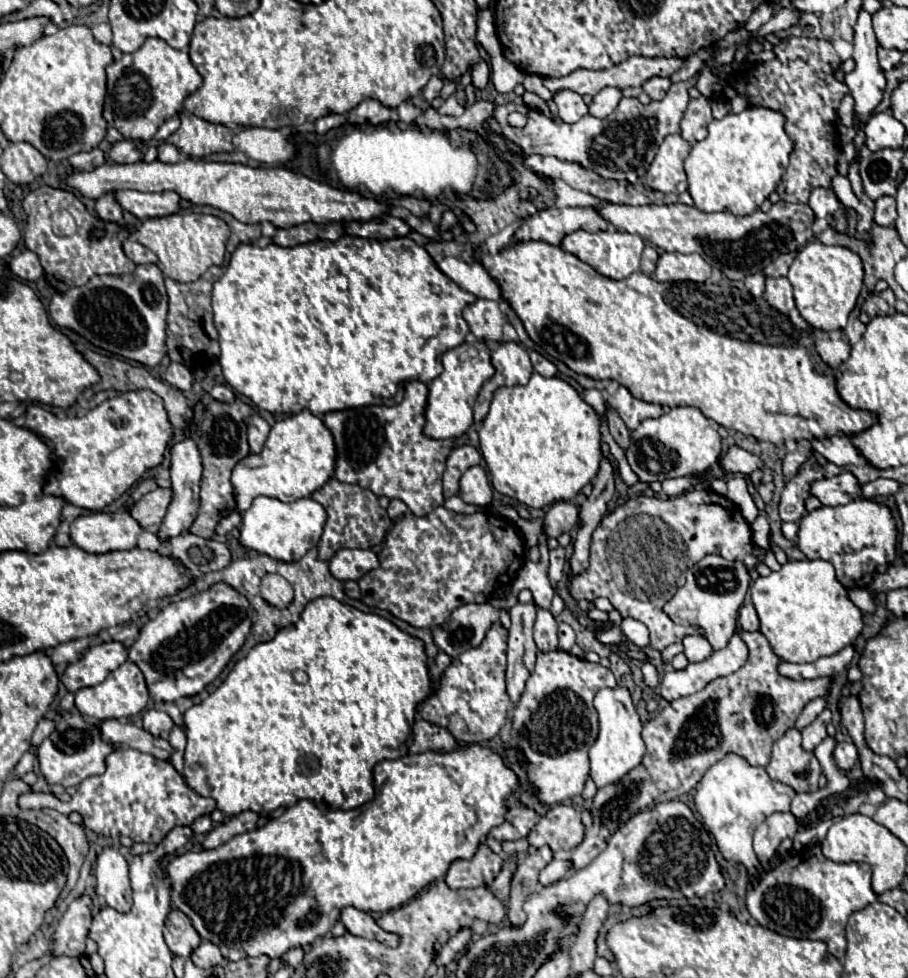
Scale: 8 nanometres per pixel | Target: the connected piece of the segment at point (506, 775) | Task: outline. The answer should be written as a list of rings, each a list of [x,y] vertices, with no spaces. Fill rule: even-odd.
[[[468,745],[462,749],[454,749],[450,753],[428,751],[428,753],[418,753],[418,755],[404,755],[394,761],[380,761],[374,765],[374,799],[364,803],[362,807],[356,807],[350,811],[342,811],[342,809],[322,811],[312,801],[302,799],[294,807],[286,809],[278,819],[270,819],[266,825],[262,825],[254,831],[242,833],[222,847],[188,851],[188,853],[178,855],[172,861],[168,861],[166,873],[172,881],[172,887],[170,887],[172,903],[178,911],[182,911],[184,915],[190,917],[194,929],[198,931],[198,935],[204,941],[210,941],[210,943],[222,945],[222,947],[244,949],[250,957],[258,957],[258,955],[270,955],[272,959],[282,957],[288,949],[310,945],[314,939],[324,937],[334,927],[334,923],[340,919],[340,911],[344,907],[350,905],[350,907],[356,907],[356,909],[362,909],[368,913],[384,913],[384,911],[396,909],[396,907],[408,903],[412,897],[416,897],[422,889],[426,889],[436,879],[442,879],[452,861],[470,859],[476,853],[482,839],[488,835],[488,831],[492,827],[504,823],[504,813],[506,813],[504,799],[508,799],[516,787],[518,787],[516,773],[502,761],[500,755],[496,755],[488,747],[480,747],[480,745]]]

